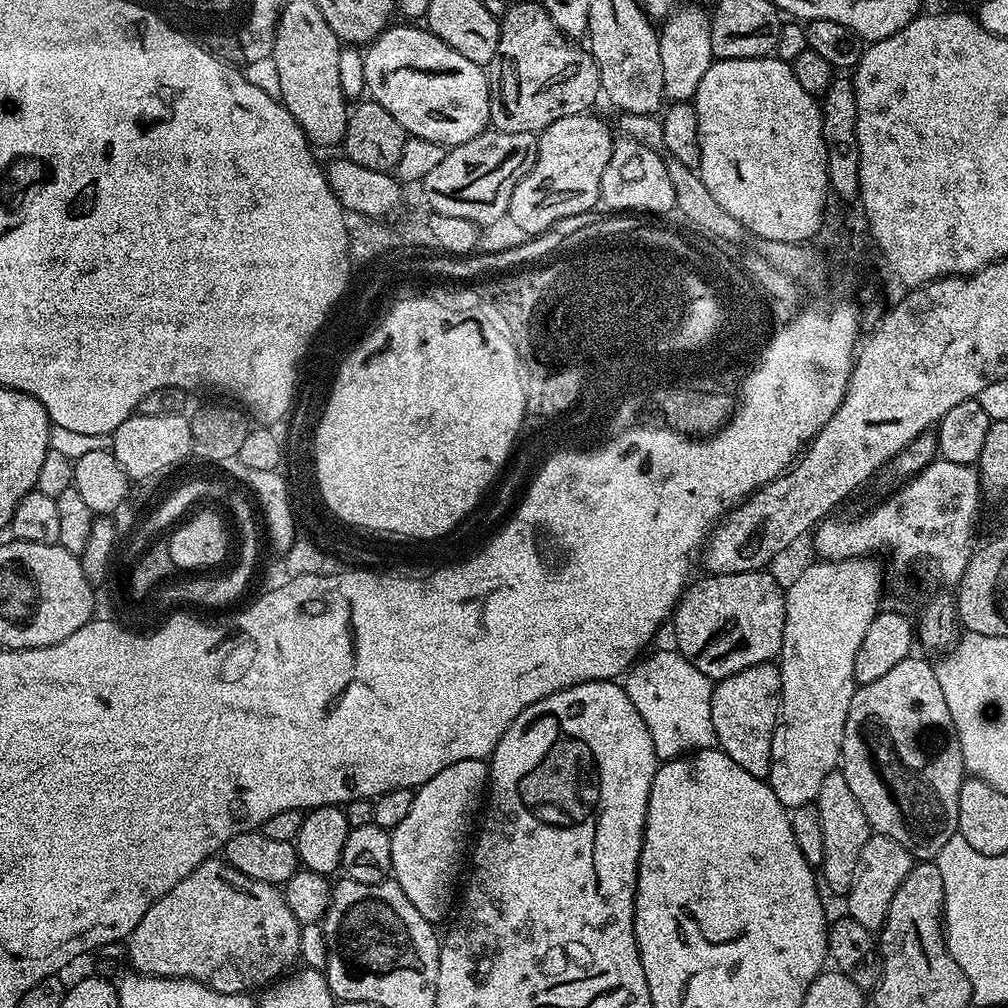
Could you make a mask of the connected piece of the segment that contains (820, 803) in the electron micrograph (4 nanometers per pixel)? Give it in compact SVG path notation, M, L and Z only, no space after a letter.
M839 770L826 774L814 803L822 818L822 839L826 846L822 865L823 883L826 888L826 883L828 883L828 888L832 892L847 894L856 877L862 846L866 846L866 842L874 834L872 827L862 806L858 806L858 798L854 798L854 793L850 790L850 785L846 782L843 772Z

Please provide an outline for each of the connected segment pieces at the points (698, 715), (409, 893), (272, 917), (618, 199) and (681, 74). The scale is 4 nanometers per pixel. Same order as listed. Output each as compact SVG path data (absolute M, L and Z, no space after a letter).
M675 650L646 656L637 659L628 669L622 686L630 702L634 702L634 710L642 714L646 730L650 730L657 761L675 760L678 756L713 747L716 744L714 722L710 718L713 681Z
M484 760L454 762L454 766L446 766L446 770L434 774L434 778L430 778L430 782L415 789L416 797L414 806L410 806L410 814L406 814L406 818L402 818L402 822L398 822L398 826L391 829L391 875L396 884L402 886L402 894L406 894L406 898L410 898L410 902L414 902L414 907L418 909L418 914L422 914L422 918L439 922L448 911L450 911L449 913L453 911L454 897L458 892L458 884L457 888L455 884L456 875L460 872L460 859L463 856L465 859L466 856L466 852L463 852L460 847L463 846L464 839L467 838L468 831L472 828L472 819L475 816L477 819L478 813L485 803L489 788L490 768Z
M213 858L202 862L190 874L186 874L186 878L182 878L182 882L178 882L178 886L174 886L174 890L170 890L170 894L162 894L162 898L158 898L158 902L154 902L154 906L150 906L150 910L146 910L146 914L142 914L142 922L138 922L138 926L134 926L134 930L128 935L126 947L128 947L128 960L136 967L133 969L139 975L170 976L174 980L196 980L199 984L213 988L216 992L239 996L255 993L255 988L260 990L280 980L293 967L291 964L300 960L301 927L298 918L294 918L290 906L286 906L286 898L277 885L258 882L254 878L246 878L246 874L242 874L242 870L234 870L234 866L225 864L223 859Z
M620 138L612 145L610 162L602 170L600 204L616 214L665 214L676 206L674 186L666 174L665 157L659 151L637 140Z
M680 6L663 21L663 24L664 28L662 26L659 29L658 51L662 58L664 99L668 102L691 101L698 90L698 82L702 82L714 59L710 46L712 21L707 11Z

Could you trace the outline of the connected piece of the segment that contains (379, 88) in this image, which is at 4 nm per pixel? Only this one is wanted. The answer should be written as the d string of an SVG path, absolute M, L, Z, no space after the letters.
M408 22L401 23L401 25L401 28L395 28L395 26L385 28L371 44L367 45L365 52L368 53L364 56L364 84L368 87L367 95L386 110L390 110L390 114L394 114L394 118L398 118L398 122L409 136L430 138L430 142L451 146L462 142L470 142L470 138L485 132L490 124L490 94L488 93L487 71L481 65L470 62L470 58L462 58L462 54L458 54L458 50L450 50L450 46L446 46L446 42L442 42L435 34L428 31L427 27L413 26Z

